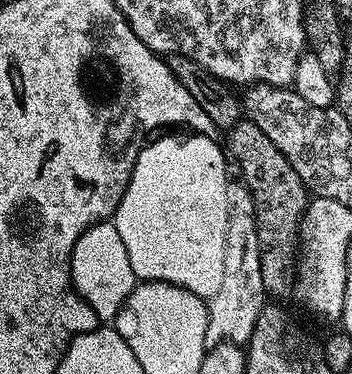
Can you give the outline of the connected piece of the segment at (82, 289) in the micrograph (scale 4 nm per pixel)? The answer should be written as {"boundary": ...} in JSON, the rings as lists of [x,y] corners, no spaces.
{"boundary":[[[100,221],[76,237],[69,261],[69,279],[72,287],[94,310],[100,321],[114,321],[139,281],[133,274],[129,254],[113,222]]]}

